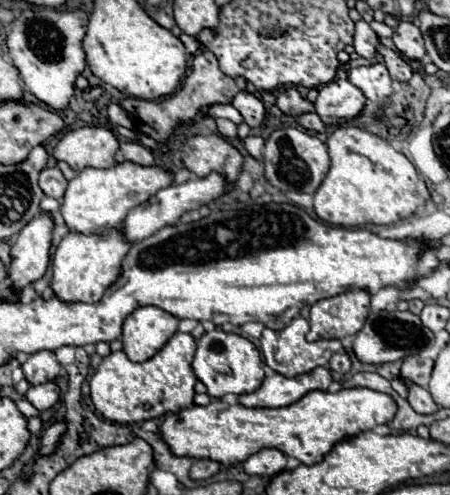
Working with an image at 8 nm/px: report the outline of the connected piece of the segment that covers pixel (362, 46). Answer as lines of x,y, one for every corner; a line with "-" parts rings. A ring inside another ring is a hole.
359,20
355,24
355,40
353,40
355,52
361,58
375,58
377,44
379,44
379,36
371,30
371,26
365,20

